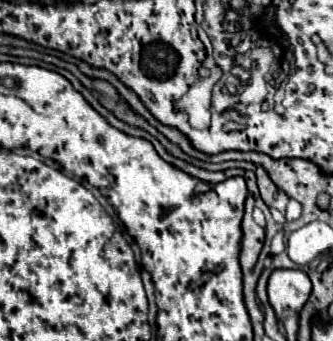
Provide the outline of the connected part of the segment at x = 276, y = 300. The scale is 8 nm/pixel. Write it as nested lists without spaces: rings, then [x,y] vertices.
[[[275,270],[269,278],[269,302],[277,316],[283,310],[291,308],[293,312],[301,312],[303,304],[311,296],[313,284],[303,270]]]

